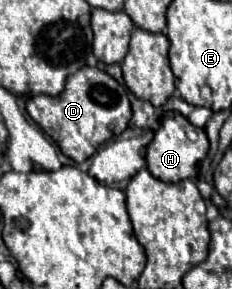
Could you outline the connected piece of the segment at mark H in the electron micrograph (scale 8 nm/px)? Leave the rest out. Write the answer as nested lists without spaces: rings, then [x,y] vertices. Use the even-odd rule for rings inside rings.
[[[167,112],[161,120],[159,130],[155,132],[153,140],[147,146],[145,160],[149,172],[163,182],[179,182],[185,178],[191,178],[197,172],[197,164],[207,156],[209,150],[209,140],[205,136],[205,130],[195,128],[185,116],[179,112]],[[189,136],[197,136],[195,140],[189,140]]]

